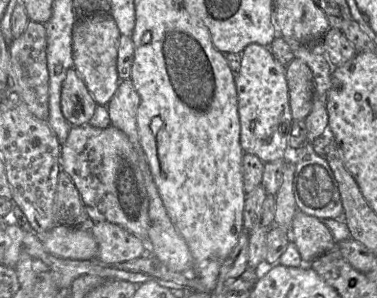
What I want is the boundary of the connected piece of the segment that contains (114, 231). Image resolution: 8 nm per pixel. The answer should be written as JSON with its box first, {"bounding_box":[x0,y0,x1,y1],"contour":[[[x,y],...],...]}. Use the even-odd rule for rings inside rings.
{"bounding_box":[90,221,147,264],"contour":[[[101,221],[92,223],[90,230],[98,244],[96,260],[106,264],[118,264],[144,256],[147,243],[121,226]]]}

